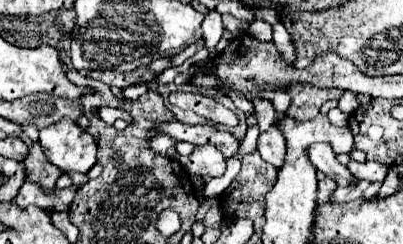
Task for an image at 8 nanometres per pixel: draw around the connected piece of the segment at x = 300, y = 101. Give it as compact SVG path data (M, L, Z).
M292 85L288 89L292 95L292 105L288 109L288 115L304 121L304 119L314 119L320 113L320 105L328 99L340 99L342 91L340 89L314 89L310 85Z

